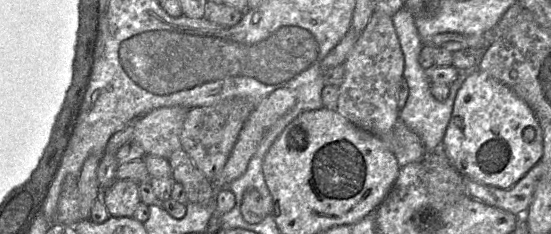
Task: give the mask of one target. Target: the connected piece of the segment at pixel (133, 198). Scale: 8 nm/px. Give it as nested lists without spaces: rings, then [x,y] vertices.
[[[116,180],[106,190],[102,190],[102,201],[111,217],[133,217],[137,206],[141,202],[139,196],[139,184],[130,180]]]

